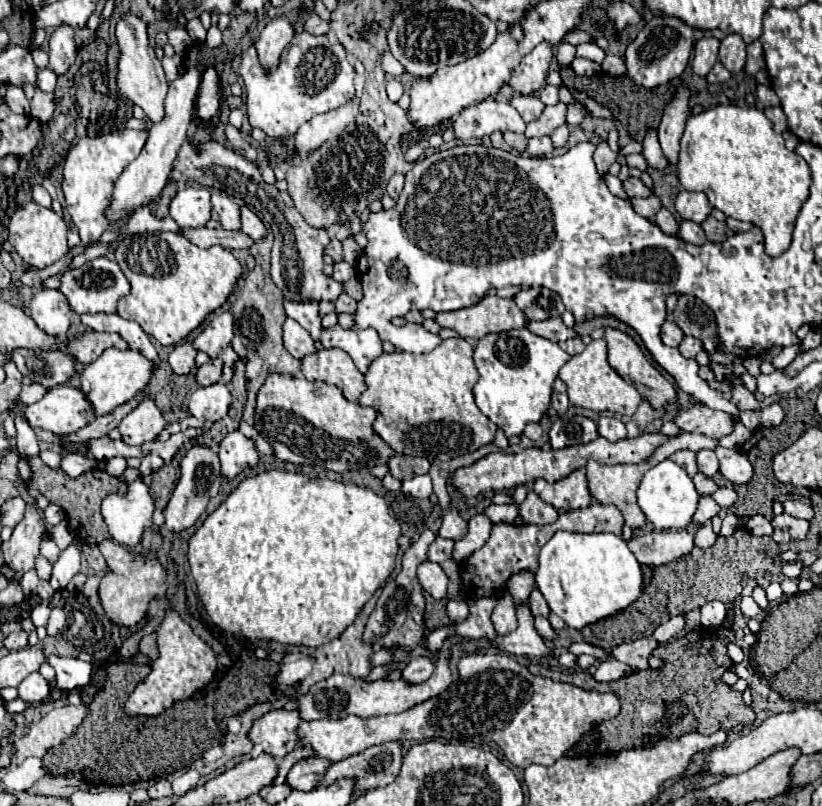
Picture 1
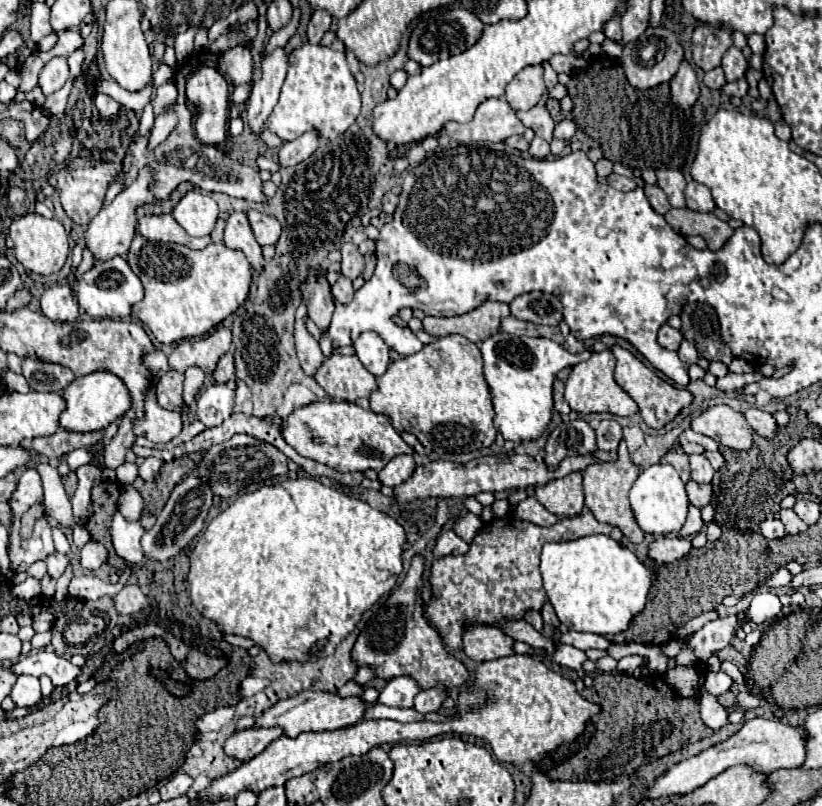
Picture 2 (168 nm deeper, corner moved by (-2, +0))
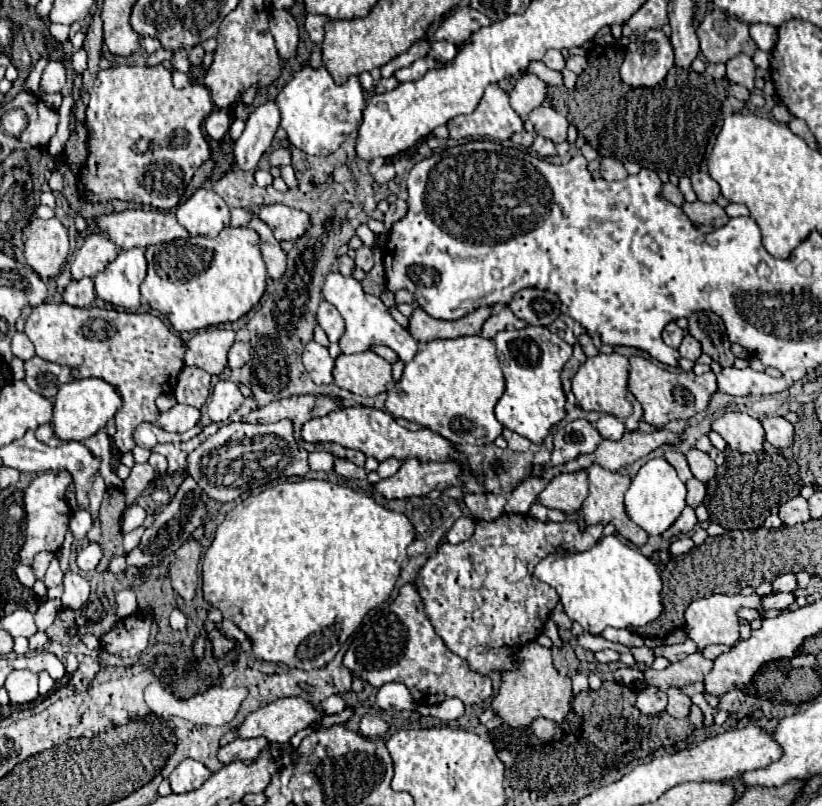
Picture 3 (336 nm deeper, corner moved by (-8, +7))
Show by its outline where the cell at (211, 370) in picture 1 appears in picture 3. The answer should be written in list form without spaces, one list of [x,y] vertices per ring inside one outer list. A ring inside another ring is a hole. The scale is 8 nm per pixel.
[[[234,342],[228,352],[228,366],[230,370],[242,368],[250,360],[250,344],[248,342]]]

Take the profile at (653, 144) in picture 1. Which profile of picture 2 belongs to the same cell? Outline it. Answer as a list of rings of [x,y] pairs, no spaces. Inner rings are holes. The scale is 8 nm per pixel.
[[[658,169],[656,175],[658,175],[658,185],[666,193],[670,205],[684,207],[686,205],[686,201],[684,201],[684,187],[686,187],[684,175],[676,169]]]

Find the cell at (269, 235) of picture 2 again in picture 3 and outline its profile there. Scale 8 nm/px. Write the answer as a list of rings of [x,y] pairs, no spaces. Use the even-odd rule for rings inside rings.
[[[284,204],[262,206],[258,216],[272,228],[276,240],[296,240],[296,236],[304,234],[308,224],[308,214]]]

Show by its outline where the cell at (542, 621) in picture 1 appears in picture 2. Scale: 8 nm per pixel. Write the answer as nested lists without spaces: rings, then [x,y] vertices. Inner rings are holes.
[[[568,631],[568,633],[554,633],[552,635],[556,641],[562,641],[564,645],[572,645],[576,649],[588,651],[588,649],[608,649],[612,643],[596,633],[578,633],[578,631]]]

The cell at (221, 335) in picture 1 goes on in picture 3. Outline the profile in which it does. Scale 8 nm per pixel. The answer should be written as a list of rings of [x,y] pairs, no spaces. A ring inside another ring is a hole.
[[[208,328],[204,332],[196,332],[186,342],[184,364],[204,368],[208,374],[220,374],[226,368],[226,354],[232,344],[234,330],[230,328]]]

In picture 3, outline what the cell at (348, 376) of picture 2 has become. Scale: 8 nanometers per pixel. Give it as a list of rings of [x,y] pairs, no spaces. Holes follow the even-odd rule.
[[[366,350],[358,354],[340,354],[334,364],[334,384],[358,394],[358,396],[376,396],[386,392],[386,386],[392,382],[392,366],[378,354]]]

